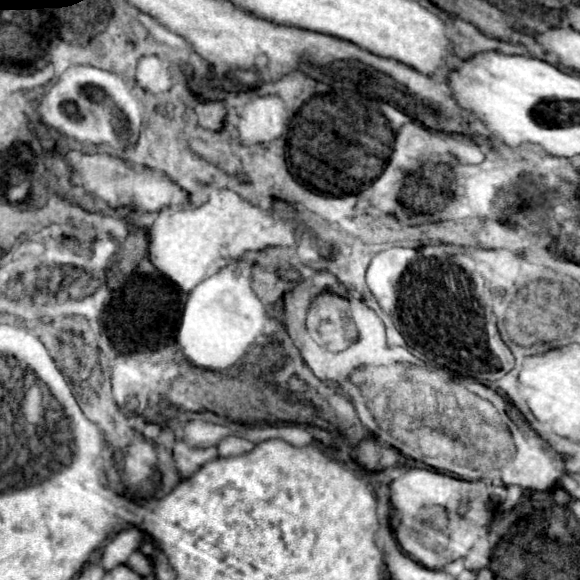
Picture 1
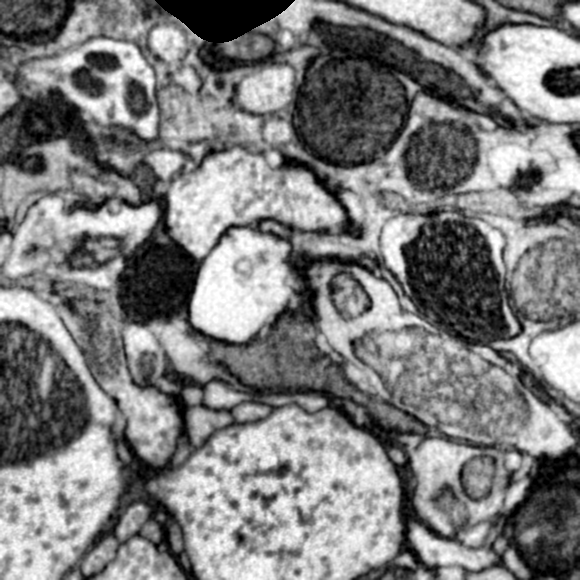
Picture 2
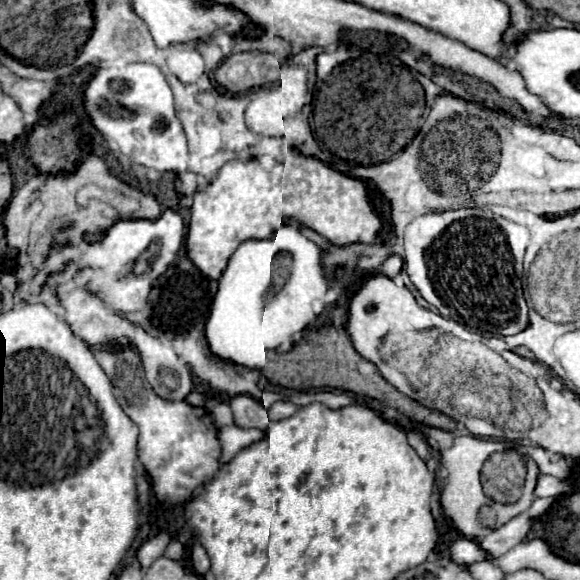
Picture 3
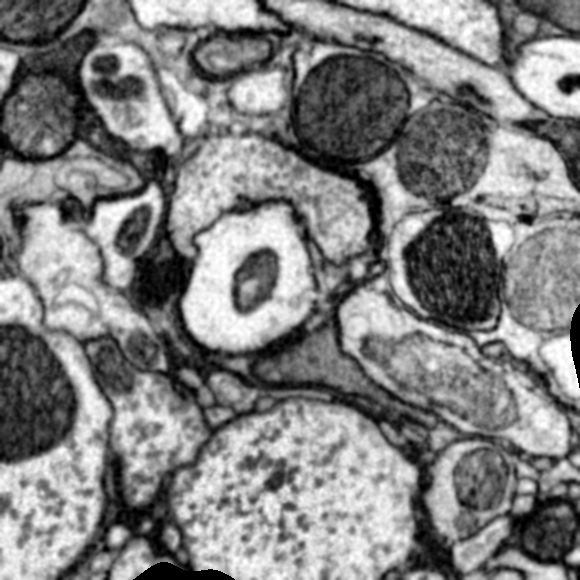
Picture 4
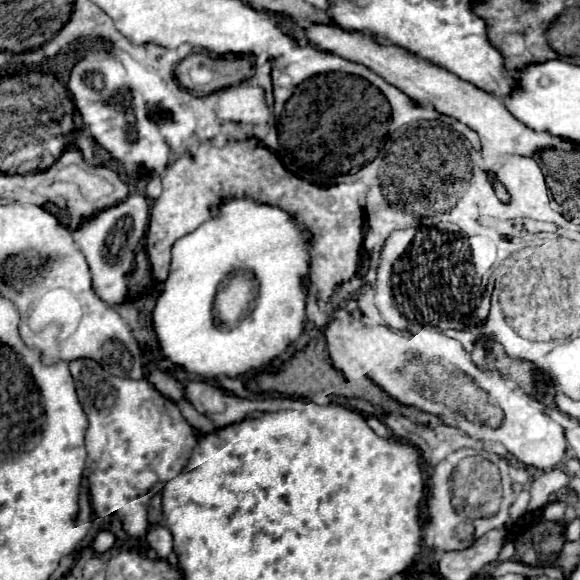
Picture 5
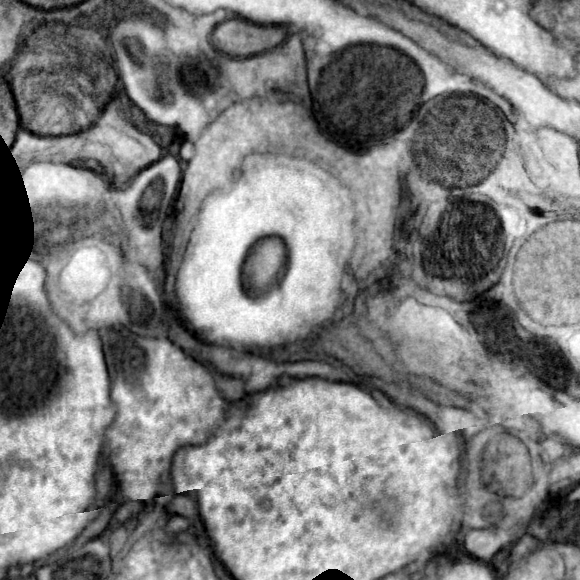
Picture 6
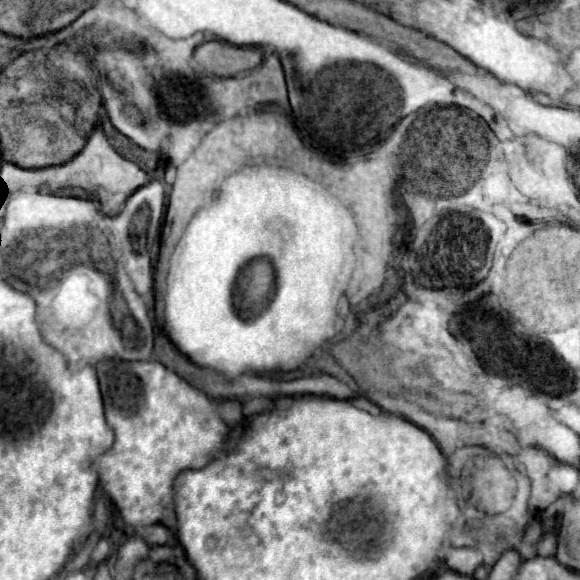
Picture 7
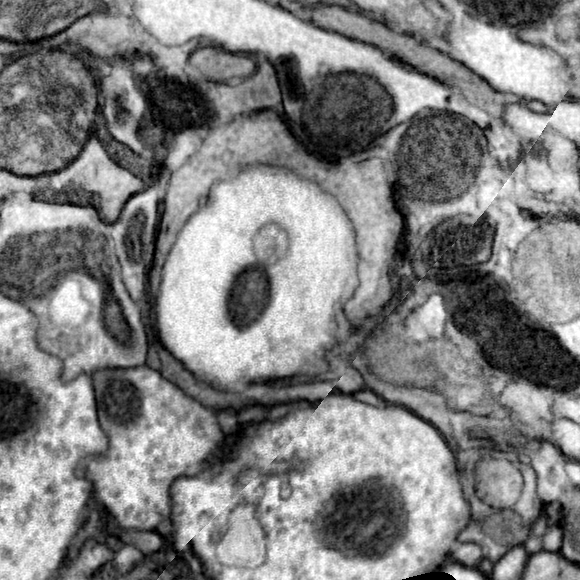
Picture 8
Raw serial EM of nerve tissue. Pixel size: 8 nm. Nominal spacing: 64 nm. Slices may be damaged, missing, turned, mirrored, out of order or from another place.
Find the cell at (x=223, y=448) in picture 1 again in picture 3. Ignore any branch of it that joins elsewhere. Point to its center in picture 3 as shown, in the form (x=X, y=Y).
(x=282, y=410)

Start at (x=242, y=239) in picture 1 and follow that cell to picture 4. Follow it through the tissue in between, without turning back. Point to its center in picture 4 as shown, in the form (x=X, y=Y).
(x=338, y=211)

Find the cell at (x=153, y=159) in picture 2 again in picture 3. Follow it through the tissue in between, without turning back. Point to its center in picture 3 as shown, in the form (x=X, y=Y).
(x=187, y=184)

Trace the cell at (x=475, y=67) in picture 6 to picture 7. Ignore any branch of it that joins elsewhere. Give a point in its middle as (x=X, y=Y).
(x=563, y=127)

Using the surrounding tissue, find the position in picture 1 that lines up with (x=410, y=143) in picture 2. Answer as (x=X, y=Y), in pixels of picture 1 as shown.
(x=398, y=175)

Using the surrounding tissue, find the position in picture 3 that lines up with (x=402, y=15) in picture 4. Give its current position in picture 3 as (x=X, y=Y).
(x=417, y=15)

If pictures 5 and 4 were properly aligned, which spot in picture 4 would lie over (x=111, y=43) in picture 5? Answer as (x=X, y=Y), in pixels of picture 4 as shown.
(x=126, y=31)

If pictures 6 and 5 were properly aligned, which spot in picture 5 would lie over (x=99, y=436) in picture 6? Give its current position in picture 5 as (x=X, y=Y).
(x=75, y=476)

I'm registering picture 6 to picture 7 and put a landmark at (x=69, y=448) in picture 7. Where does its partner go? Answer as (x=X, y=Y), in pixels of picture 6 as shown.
(x=72, y=419)

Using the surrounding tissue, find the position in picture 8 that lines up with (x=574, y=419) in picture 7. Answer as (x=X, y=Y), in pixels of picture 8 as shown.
(x=579, y=412)

